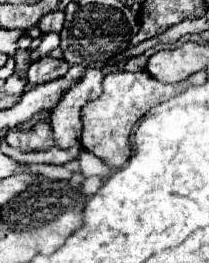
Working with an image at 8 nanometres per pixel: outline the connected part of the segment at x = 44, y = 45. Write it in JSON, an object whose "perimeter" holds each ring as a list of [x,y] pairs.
{"perimeter":[[[50,32],[42,36],[42,42],[36,50],[30,52],[30,62],[36,62],[40,58],[44,58],[46,54],[50,54],[54,48],[58,48],[60,45],[60,35],[56,32]]]}

